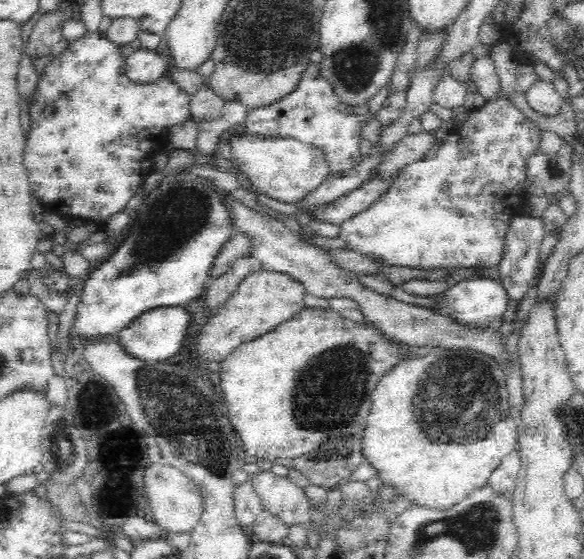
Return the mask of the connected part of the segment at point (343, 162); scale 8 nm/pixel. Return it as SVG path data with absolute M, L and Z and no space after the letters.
M311 62L301 72L301 77L291 93L267 107L251 109L247 112L243 131L246 135L257 137L293 138L315 144L323 150L323 154L331 164L331 173L336 175L352 166L361 155L359 121L364 117L348 114L345 109L347 106L340 105L335 99L330 84L319 76L318 64Z

